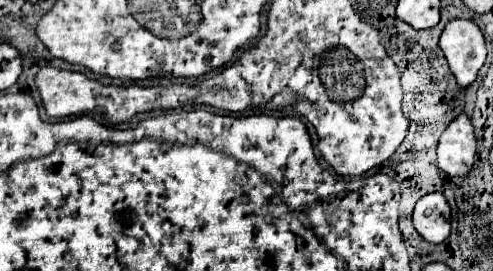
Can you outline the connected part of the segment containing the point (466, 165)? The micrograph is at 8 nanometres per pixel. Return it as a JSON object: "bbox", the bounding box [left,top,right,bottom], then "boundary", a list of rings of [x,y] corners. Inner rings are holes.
{"bbox":[437,113,477,177],"boundary":[[[465,113],[455,117],[443,131],[437,147],[437,165],[451,177],[467,175],[473,167],[477,141]]]}

